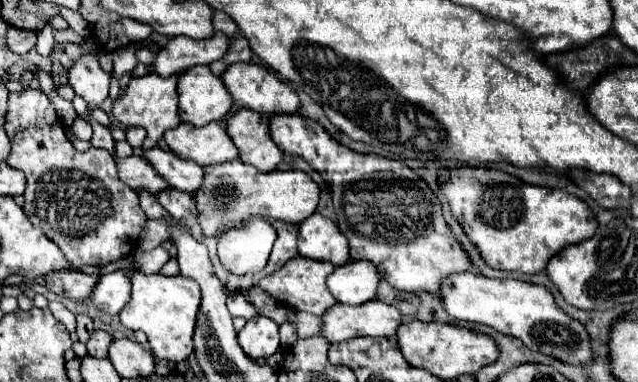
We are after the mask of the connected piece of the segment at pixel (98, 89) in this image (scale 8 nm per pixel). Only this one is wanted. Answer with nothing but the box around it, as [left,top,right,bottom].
[67,54,109,108]

